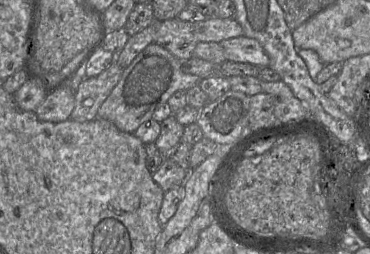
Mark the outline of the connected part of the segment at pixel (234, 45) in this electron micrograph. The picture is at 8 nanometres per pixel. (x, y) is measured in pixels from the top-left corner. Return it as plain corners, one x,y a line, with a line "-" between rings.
240,36
223,40
220,45
226,61
250,63
258,67
269,65
269,57
256,39

